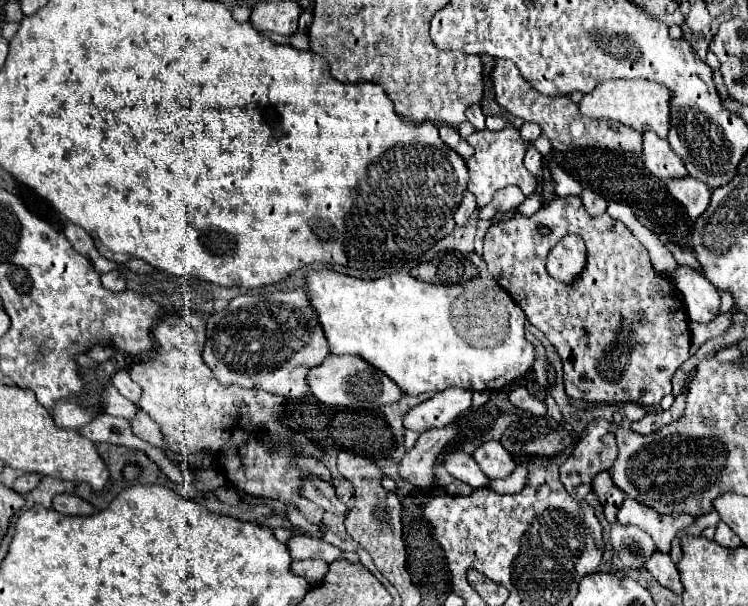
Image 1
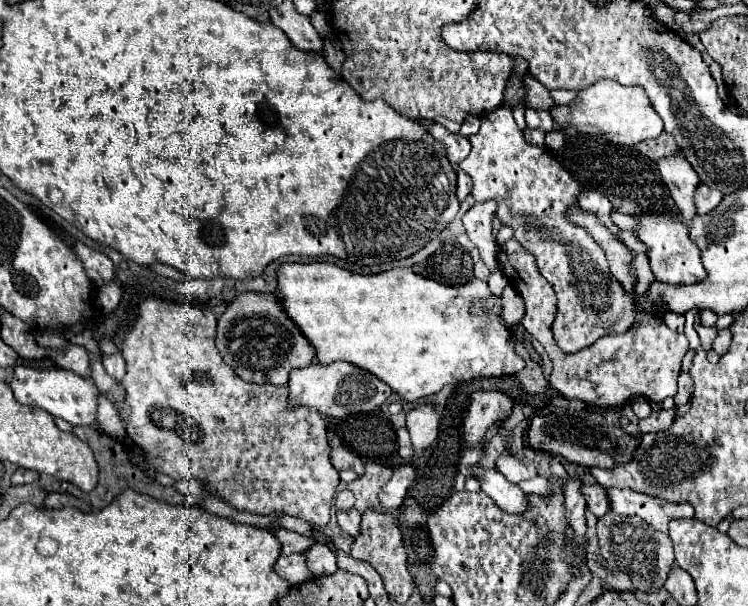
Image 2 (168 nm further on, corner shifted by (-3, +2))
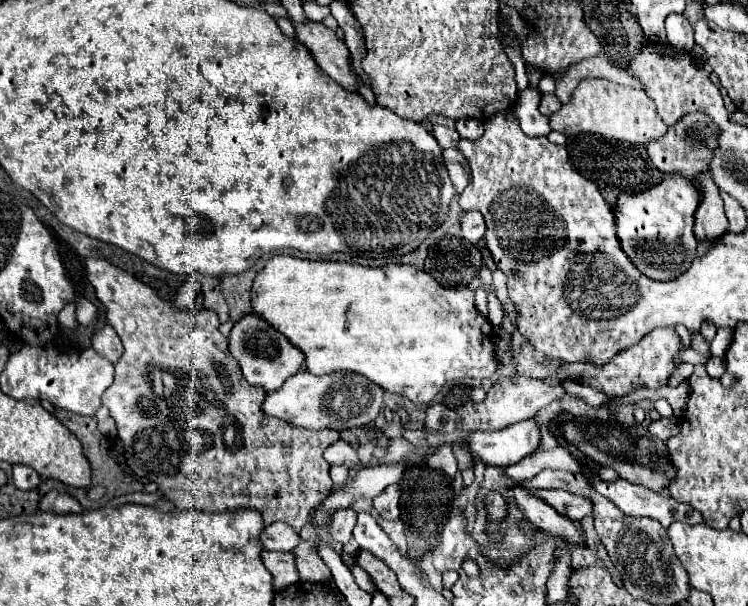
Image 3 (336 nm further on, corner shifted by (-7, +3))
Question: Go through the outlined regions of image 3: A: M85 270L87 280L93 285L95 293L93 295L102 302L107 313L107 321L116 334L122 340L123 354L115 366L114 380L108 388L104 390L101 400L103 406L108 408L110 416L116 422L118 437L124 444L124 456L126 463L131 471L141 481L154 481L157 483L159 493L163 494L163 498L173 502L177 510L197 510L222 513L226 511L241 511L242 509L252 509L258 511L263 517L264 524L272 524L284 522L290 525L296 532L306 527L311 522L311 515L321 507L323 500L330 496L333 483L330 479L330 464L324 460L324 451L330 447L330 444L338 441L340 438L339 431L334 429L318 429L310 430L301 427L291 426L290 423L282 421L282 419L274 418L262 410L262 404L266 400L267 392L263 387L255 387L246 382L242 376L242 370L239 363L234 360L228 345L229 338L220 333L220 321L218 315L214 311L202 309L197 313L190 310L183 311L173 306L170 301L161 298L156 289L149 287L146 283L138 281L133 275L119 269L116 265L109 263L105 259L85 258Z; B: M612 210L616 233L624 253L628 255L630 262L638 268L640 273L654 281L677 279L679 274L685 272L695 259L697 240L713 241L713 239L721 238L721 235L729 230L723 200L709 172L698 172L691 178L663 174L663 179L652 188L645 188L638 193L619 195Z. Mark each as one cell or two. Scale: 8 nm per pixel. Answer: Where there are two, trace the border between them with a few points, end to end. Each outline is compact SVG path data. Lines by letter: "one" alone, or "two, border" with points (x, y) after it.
A: one
B: two, border (691, 178), (700, 196), (700, 200), (693, 213), (692, 227), (697, 239)

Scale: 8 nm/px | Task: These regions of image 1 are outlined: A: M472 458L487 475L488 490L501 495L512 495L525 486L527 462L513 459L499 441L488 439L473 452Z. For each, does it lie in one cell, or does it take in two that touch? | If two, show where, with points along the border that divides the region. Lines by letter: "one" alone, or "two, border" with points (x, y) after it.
A: two, border (518, 462), (505, 477), (491, 478), (489, 480)

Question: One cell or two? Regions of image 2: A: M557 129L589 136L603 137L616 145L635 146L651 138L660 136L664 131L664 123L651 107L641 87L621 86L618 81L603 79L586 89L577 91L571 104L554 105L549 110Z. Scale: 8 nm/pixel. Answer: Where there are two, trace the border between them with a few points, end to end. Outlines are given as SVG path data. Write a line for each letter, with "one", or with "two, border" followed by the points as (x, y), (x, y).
A: one

